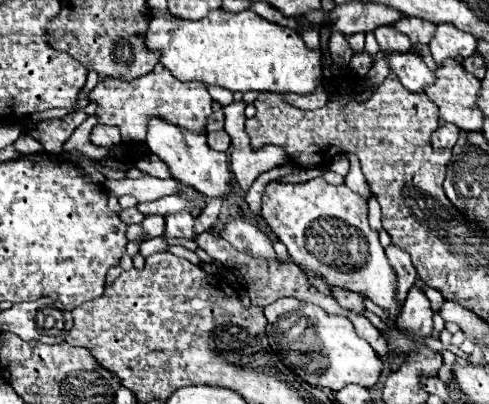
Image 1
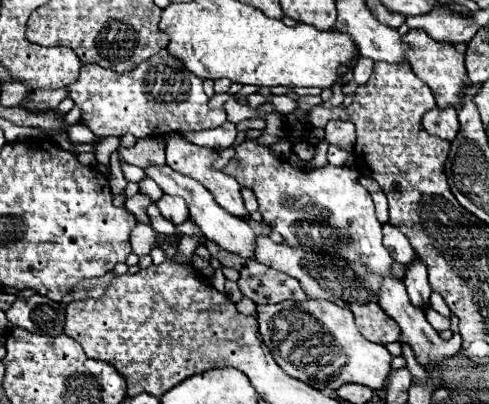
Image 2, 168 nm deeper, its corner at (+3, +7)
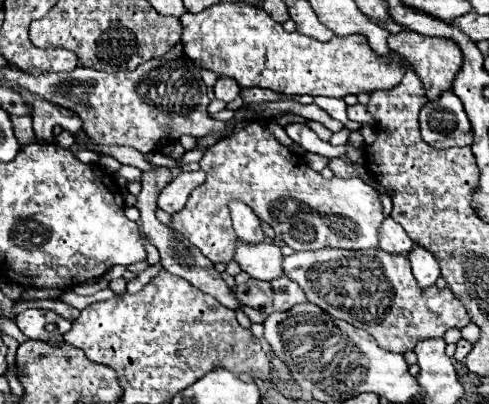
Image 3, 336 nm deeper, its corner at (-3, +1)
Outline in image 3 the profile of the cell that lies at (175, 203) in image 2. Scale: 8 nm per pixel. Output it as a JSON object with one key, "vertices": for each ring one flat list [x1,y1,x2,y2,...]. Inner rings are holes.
{"vertices":[[181,171,161,193,159,193,159,199,157,199,157,205,167,211,169,215,177,213,183,209,183,205,187,203,187,197,189,193,199,187,203,183,205,175,203,171,195,171,195,173,185,173]]}

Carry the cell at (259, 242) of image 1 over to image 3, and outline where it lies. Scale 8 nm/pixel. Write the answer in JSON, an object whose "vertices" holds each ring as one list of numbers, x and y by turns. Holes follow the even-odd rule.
{"vertices":[[327,247,293,253,285,257,283,267,285,275,305,291,307,301,319,305,335,319,365,329,383,349,393,353,411,351,421,339,443,337,447,329,463,329,471,323,463,303,449,287,439,289,433,285,421,289,417,285,405,255,391,255,383,249,345,251]]}

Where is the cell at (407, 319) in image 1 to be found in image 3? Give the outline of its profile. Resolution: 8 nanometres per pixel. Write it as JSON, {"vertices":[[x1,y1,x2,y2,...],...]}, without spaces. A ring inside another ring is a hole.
{"vertices":[[413,247,409,251,409,261,411,261,411,267,413,267,413,275,419,283,419,287,427,289,431,285,435,285,437,277,439,277,439,263,437,259,423,247]]}

